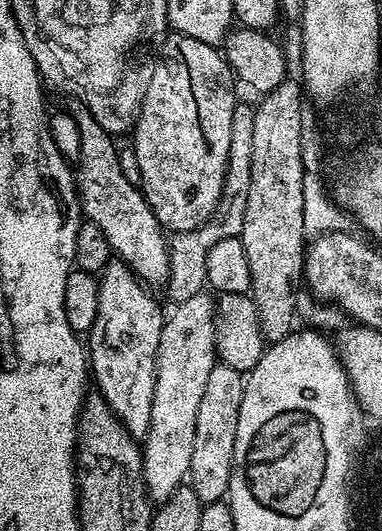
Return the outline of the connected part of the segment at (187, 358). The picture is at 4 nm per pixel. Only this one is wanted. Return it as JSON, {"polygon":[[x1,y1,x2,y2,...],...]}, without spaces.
{"polygon":[[202,291,191,295,191,299,183,299,172,306,173,314,170,312,165,318,165,326,159,335,159,351,157,352,157,374,155,375,155,391,151,399,151,423,149,430,143,438,143,448,141,451,141,474,145,480,145,489,149,492,149,500,153,503,166,501,171,494,188,478,191,467,191,447,195,444,195,414,199,412,199,402,203,399,203,390,207,388,207,378,211,375,211,367,218,360,217,348,215,347,215,323,213,315,215,312,215,301,208,292]]}

